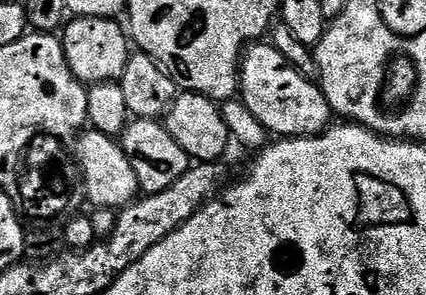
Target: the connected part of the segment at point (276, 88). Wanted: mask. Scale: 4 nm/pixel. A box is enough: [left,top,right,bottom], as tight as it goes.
[239,41,335,139]

